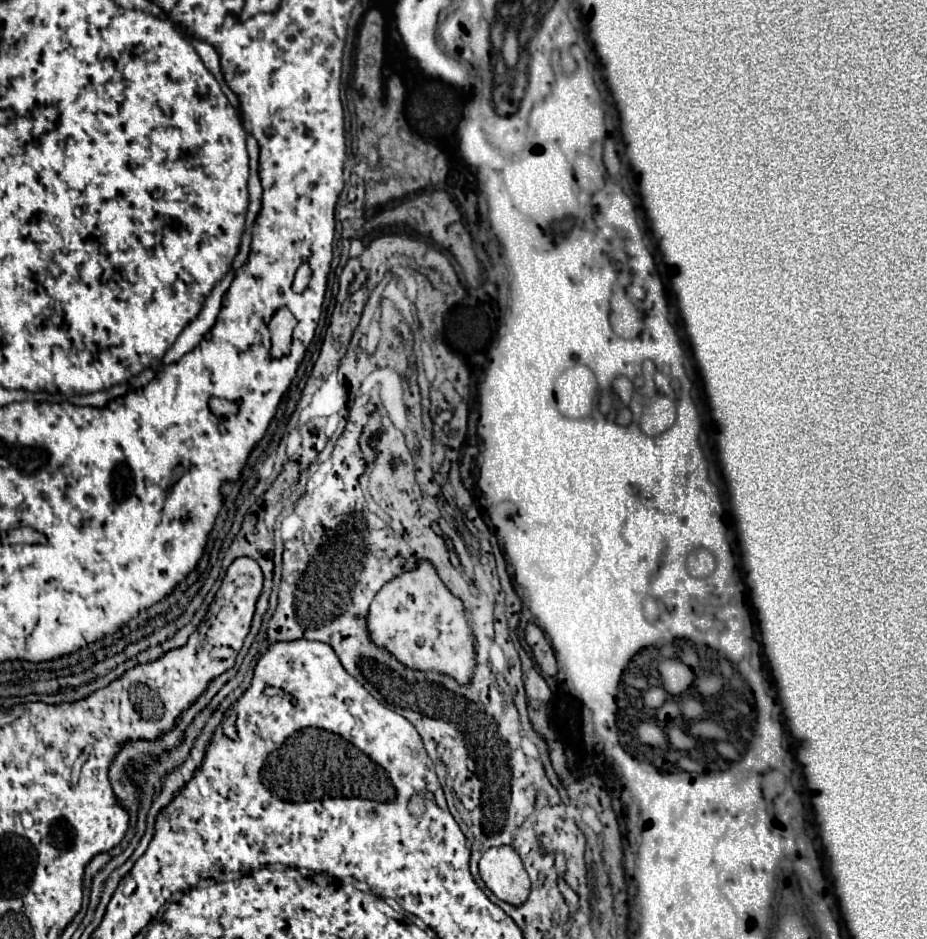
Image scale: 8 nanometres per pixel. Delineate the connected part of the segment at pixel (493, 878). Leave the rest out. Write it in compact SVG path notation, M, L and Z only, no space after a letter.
M510 845L492 847L480 859L480 877L486 887L510 905L522 905L530 895L530 877L520 855Z

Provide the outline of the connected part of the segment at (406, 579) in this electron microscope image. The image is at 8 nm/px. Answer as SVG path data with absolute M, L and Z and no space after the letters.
M418 559L412 571L404 571L402 575L394 577L376 593L368 613L368 633L376 647L388 651L408 669L436 671L452 677L458 685L472 683L472 675L476 671L476 637L468 623L468 613L462 601L442 583L436 567L428 559Z

